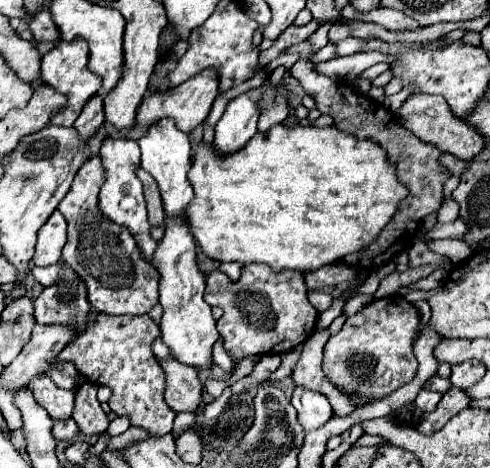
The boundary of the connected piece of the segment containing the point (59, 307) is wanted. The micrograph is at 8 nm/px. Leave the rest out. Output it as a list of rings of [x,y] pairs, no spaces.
[[[62,263],[58,281],[44,287],[42,295],[34,301],[34,319],[42,325],[76,325],[78,335],[86,331],[86,313],[90,303],[86,301],[86,285],[82,279]]]

